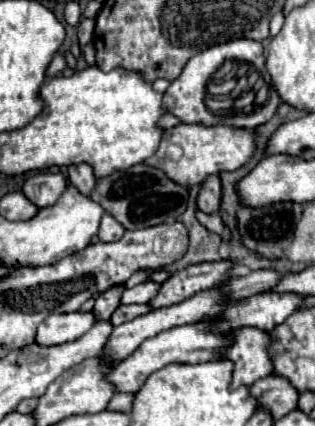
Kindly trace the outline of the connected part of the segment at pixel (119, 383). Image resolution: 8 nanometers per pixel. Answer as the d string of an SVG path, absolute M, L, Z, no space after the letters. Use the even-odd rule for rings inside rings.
M185 324L171 328L167 332L159 332L159 336L147 338L131 356L115 364L115 372L111 372L111 384L115 384L115 392L131 392L135 394L149 374L161 370L167 364L199 364L213 360L225 346L229 346L229 340L225 334L213 334L207 330L207 324Z

